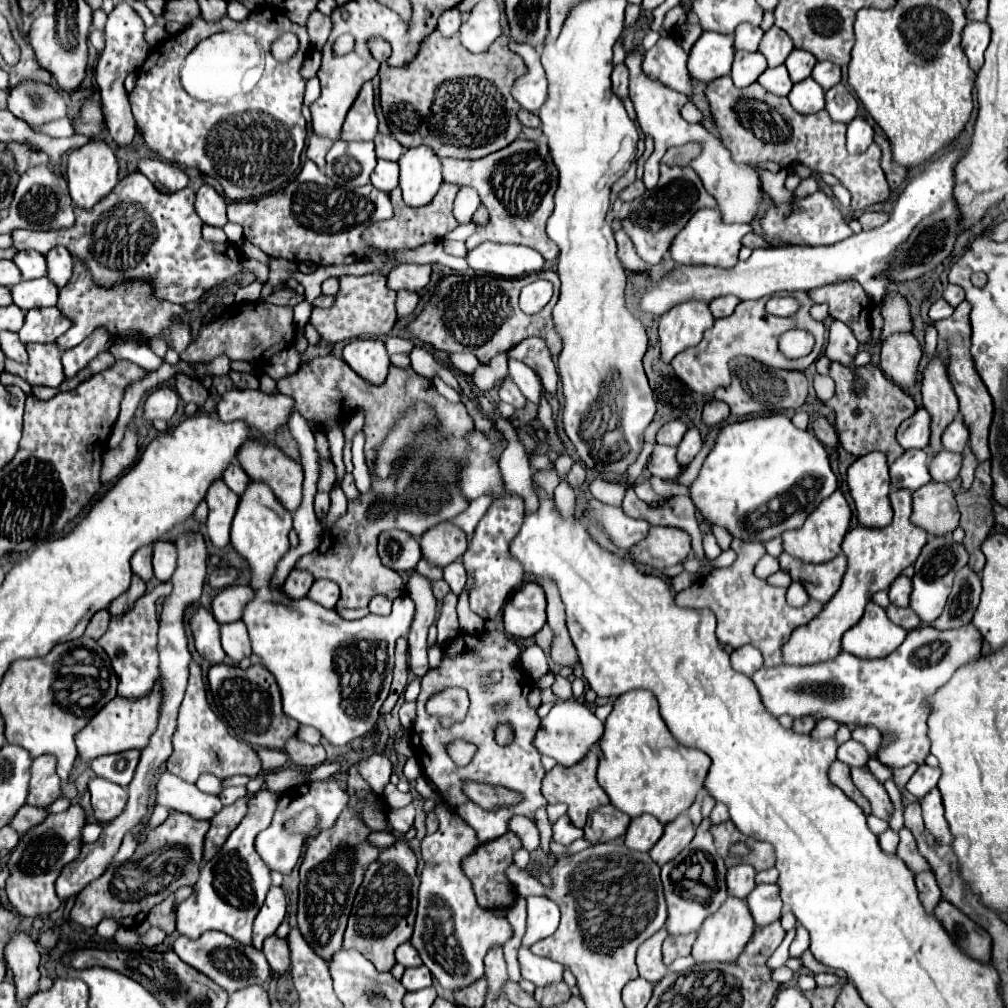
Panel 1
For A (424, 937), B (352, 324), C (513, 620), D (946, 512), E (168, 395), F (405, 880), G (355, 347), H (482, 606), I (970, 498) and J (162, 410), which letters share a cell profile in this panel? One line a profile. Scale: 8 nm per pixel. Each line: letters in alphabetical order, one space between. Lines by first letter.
A
B
C
D
E J
F
G
H
I

